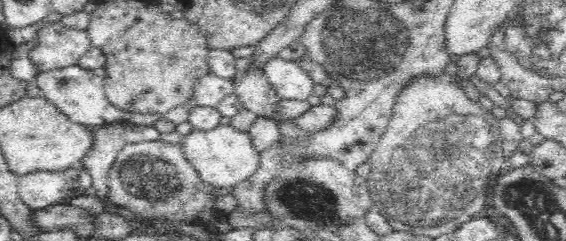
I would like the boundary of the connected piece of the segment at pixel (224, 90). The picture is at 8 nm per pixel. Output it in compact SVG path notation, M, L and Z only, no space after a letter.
M205 73L197 77L191 97L196 105L215 107L223 97L231 95L231 78Z

